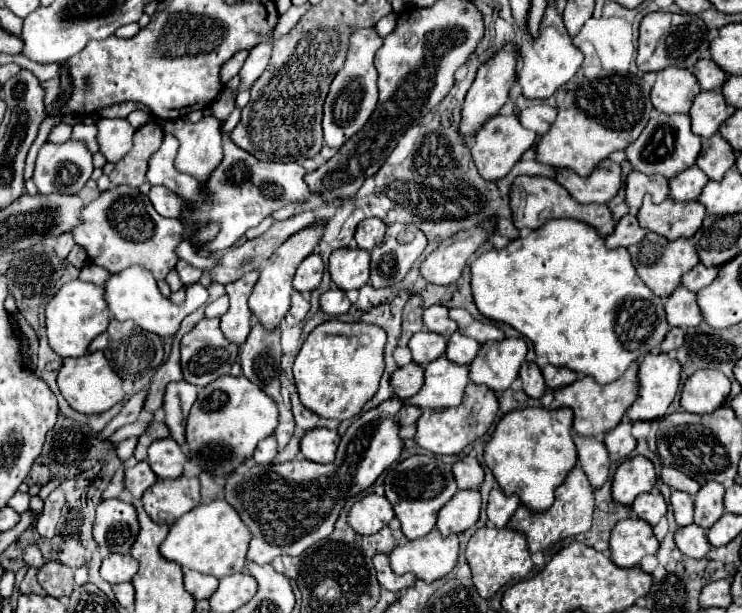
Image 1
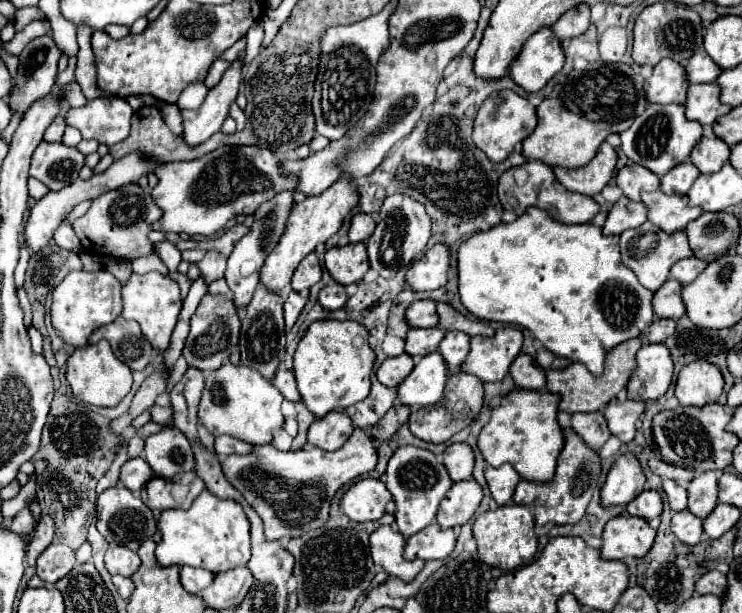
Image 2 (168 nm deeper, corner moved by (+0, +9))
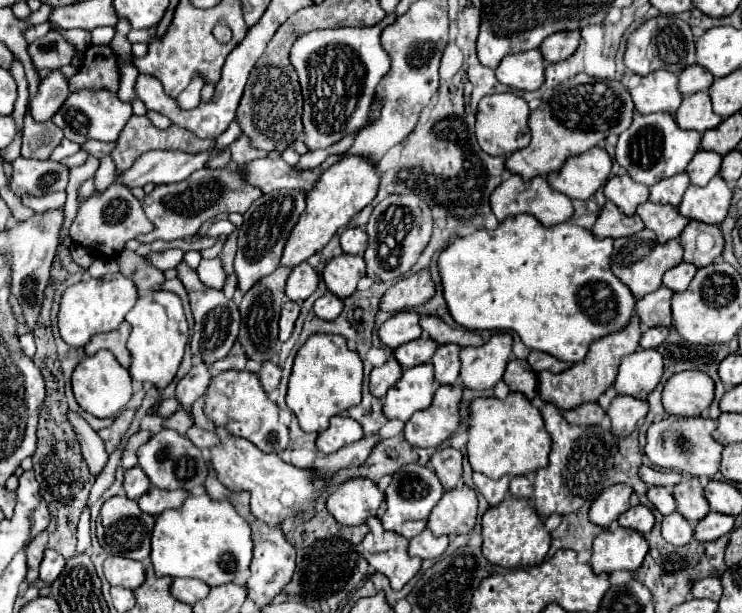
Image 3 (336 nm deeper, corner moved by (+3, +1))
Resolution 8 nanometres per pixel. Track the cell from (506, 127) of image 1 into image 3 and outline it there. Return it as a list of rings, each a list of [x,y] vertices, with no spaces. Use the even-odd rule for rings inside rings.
[[[512,92],[484,96],[478,104],[476,114],[476,138],[482,150],[486,150],[490,156],[510,156],[512,152],[524,148],[530,142],[528,114],[530,114],[528,102]]]

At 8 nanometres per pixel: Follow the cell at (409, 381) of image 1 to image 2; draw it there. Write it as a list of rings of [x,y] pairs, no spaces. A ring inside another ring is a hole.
[[[409,354],[387,358],[377,370],[377,380],[385,386],[399,386],[415,368],[415,362]]]

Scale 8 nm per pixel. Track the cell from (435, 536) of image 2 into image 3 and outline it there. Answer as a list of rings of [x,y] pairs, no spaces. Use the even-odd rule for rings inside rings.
[[[428,528],[422,530],[422,534],[418,534],[416,538],[410,540],[410,548],[408,552],[412,556],[420,556],[420,558],[438,558],[448,546],[448,536],[434,536]]]

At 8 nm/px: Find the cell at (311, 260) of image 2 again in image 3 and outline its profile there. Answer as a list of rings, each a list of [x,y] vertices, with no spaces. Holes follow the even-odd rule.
[[[302,262],[298,264],[292,274],[288,276],[288,282],[286,282],[286,296],[292,300],[292,302],[304,302],[310,294],[314,294],[314,290],[318,288],[318,272],[308,264],[308,262]]]

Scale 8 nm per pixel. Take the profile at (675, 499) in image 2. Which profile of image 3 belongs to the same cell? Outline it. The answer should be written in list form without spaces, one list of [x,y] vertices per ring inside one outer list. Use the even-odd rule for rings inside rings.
[[[652,486],[652,488],[648,488],[646,496],[648,496],[648,500],[656,506],[656,510],[658,510],[660,514],[670,514],[670,512],[676,510],[676,506],[674,506],[674,496],[672,496],[672,490],[670,490],[670,488]]]

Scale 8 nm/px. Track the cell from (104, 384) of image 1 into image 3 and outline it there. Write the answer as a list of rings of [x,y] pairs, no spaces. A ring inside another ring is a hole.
[[[100,350],[94,356],[86,356],[72,374],[72,390],[80,408],[96,418],[112,418],[116,416],[132,396],[132,380],[126,368],[118,364],[118,360],[108,352]]]

